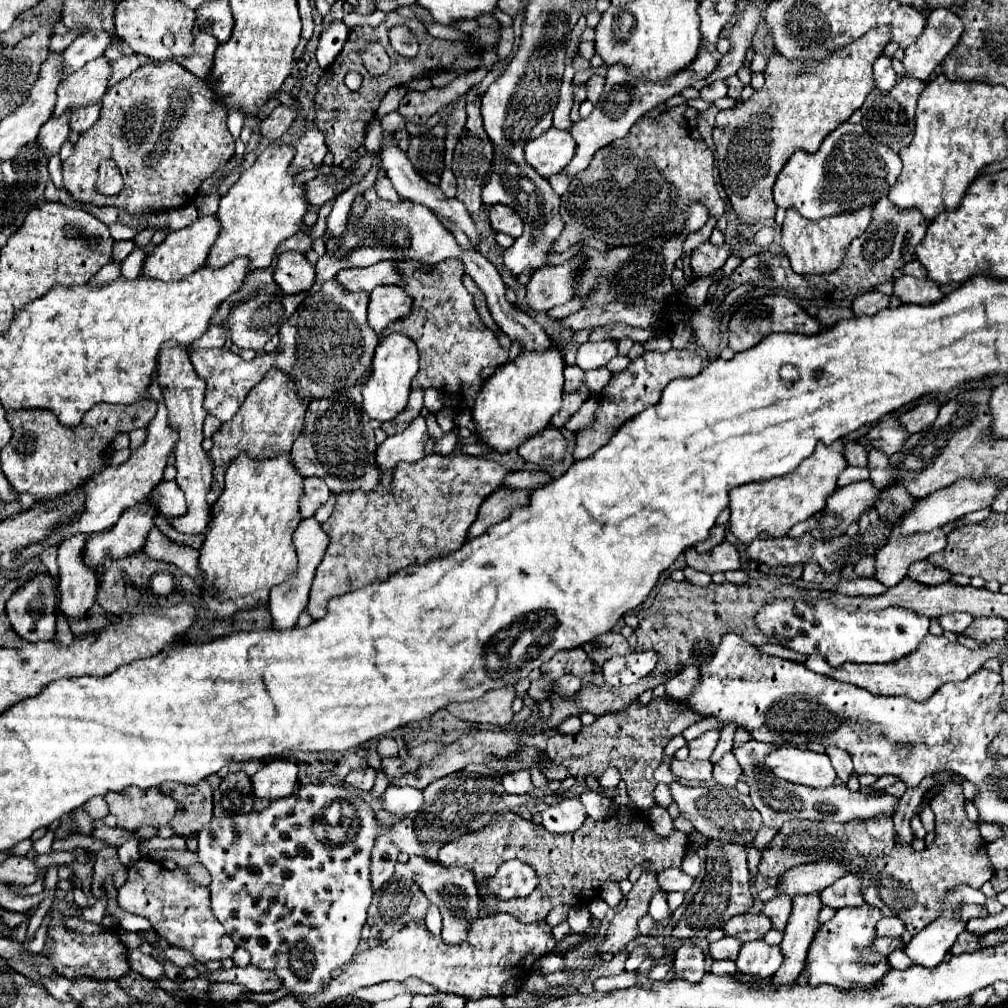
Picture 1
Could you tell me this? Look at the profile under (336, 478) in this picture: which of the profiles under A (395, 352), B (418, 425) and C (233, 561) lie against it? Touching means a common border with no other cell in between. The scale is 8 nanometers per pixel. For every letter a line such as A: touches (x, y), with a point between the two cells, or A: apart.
A: touches (362, 402)
B: touches (376, 460)
C: touches (295, 465)

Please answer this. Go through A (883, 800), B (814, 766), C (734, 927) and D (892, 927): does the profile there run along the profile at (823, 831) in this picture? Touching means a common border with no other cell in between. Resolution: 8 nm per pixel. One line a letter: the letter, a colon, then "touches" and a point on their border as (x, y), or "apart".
A: touches (834, 821)
B: apart
C: apart
D: touches (897, 918)

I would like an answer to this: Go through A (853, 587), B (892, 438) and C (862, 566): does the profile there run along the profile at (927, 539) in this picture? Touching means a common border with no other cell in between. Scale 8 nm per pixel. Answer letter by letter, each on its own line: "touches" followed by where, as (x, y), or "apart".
A: touches (879, 581)
B: apart
C: touches (874, 564)

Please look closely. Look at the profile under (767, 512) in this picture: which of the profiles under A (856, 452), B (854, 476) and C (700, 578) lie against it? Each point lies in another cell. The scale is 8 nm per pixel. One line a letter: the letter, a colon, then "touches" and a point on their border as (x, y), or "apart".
A: touches (844, 453)
B: touches (840, 474)
C: apart

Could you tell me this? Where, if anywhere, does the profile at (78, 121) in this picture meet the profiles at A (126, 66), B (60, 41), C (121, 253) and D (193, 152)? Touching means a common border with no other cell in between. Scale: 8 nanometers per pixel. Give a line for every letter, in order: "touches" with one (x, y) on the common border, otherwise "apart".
A: apart
B: apart
C: apart
D: touches (96, 120)

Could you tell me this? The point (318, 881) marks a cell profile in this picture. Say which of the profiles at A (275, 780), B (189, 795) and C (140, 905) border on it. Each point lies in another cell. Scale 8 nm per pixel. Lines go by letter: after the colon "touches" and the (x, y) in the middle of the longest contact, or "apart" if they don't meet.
A: touches (286, 796)
B: touches (204, 826)
C: touches (218, 919)

